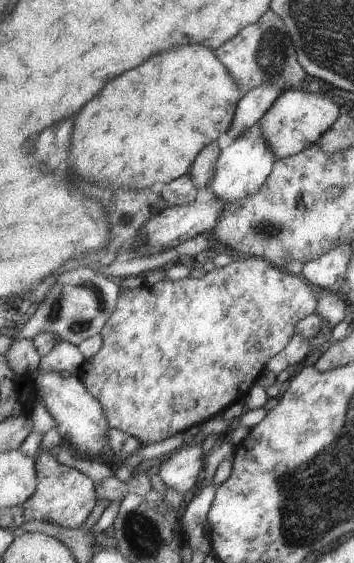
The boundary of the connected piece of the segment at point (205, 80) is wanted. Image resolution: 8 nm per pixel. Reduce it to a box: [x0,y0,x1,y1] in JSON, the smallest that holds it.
[70,44,243,191]

